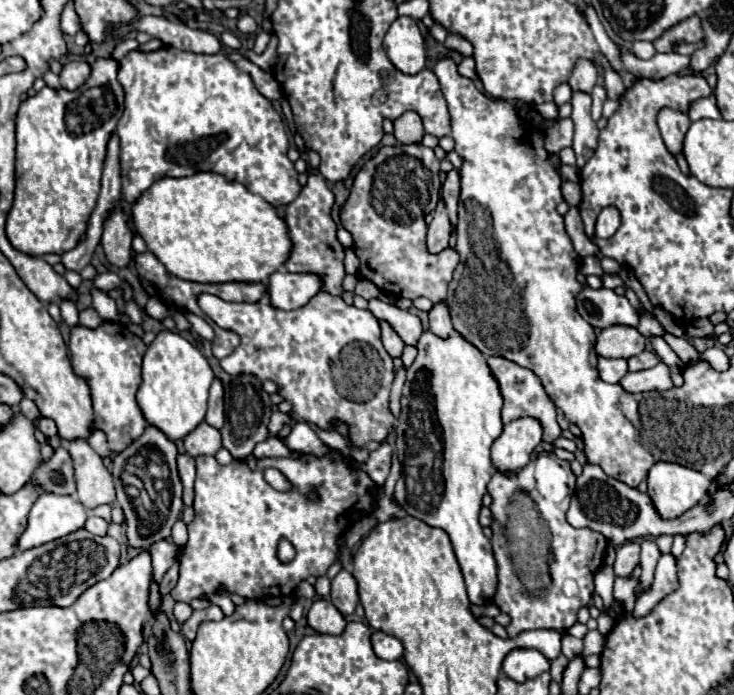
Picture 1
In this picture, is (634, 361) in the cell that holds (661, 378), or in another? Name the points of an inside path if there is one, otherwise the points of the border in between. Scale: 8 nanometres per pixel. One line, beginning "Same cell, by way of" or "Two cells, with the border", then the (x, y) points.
Two cells, with the border (628, 371), (638, 372), (639, 370), (648, 370), (649, 368), (654, 368), (657, 364), (659, 364), (660, 361)

